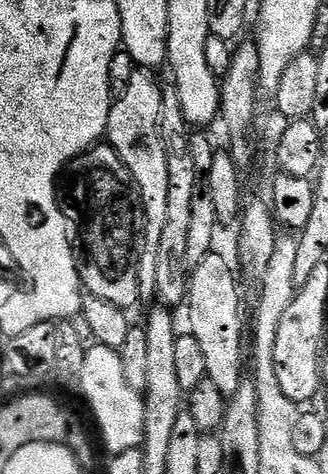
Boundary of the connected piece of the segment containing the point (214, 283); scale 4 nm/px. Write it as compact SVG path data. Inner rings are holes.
M209 252L207 258L203 258L203 262L191 270L187 297L188 331L203 349L207 378L215 382L215 386L219 386L219 390L228 398L239 390L241 381L247 376L247 324L241 321L241 288L237 285L237 276L228 258L220 256L219 252Z

